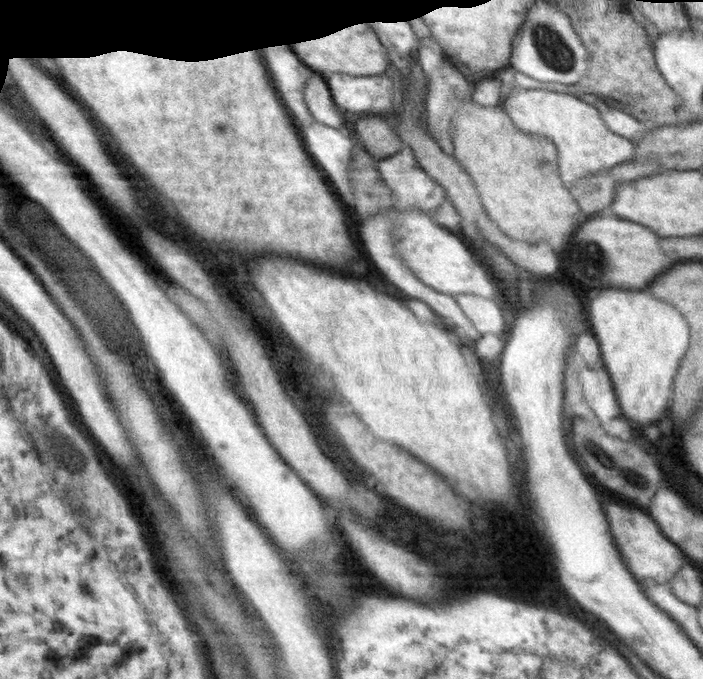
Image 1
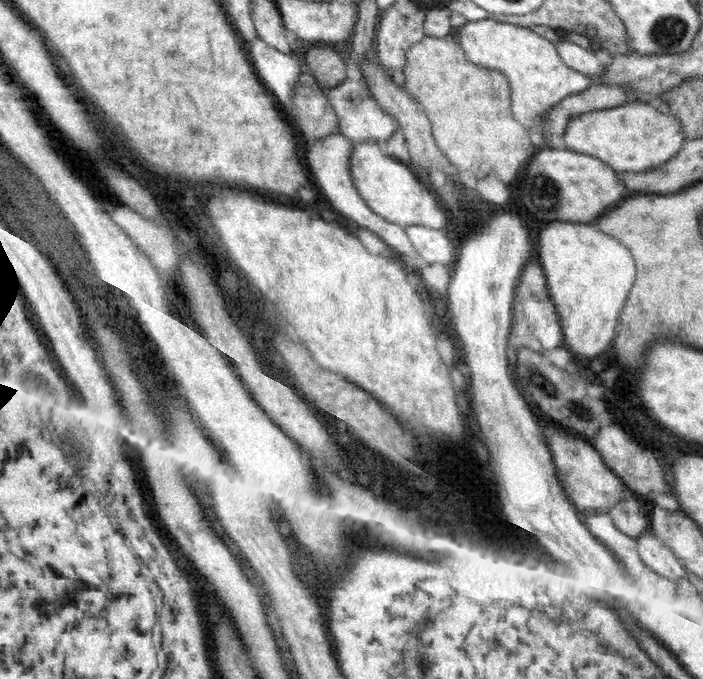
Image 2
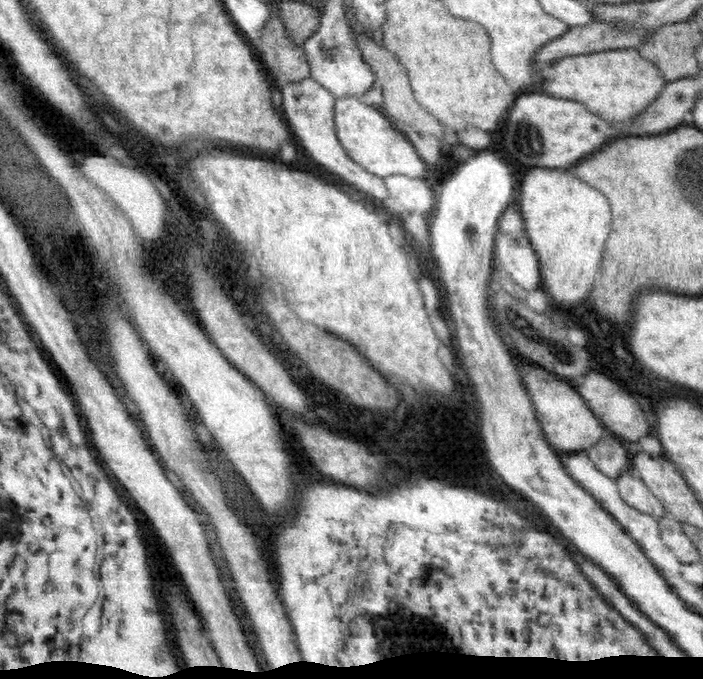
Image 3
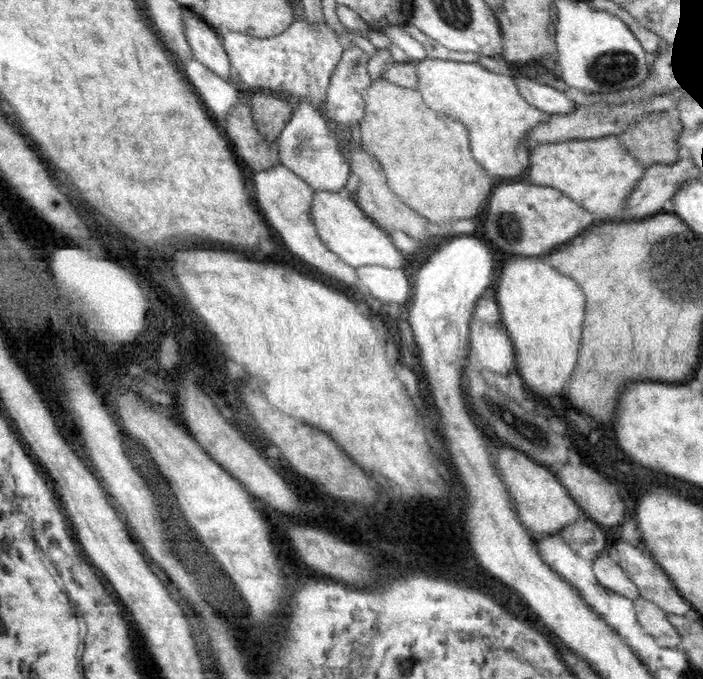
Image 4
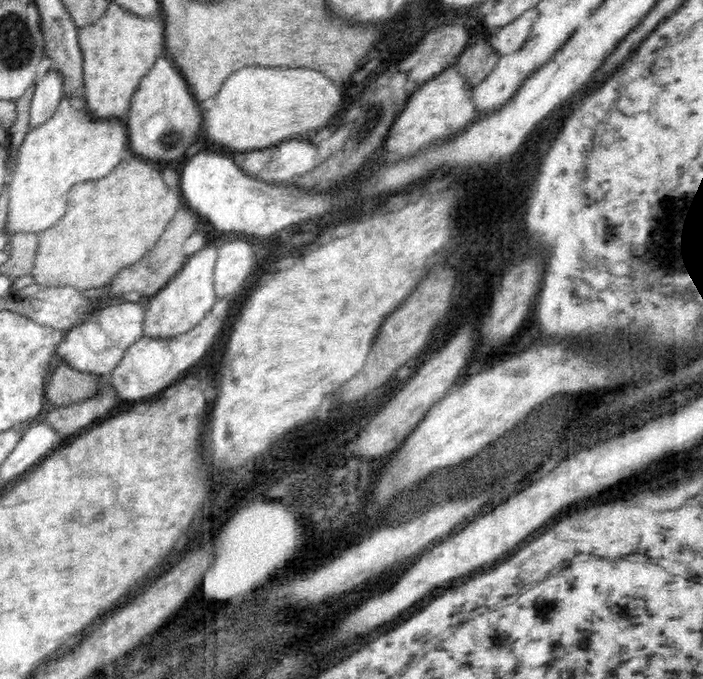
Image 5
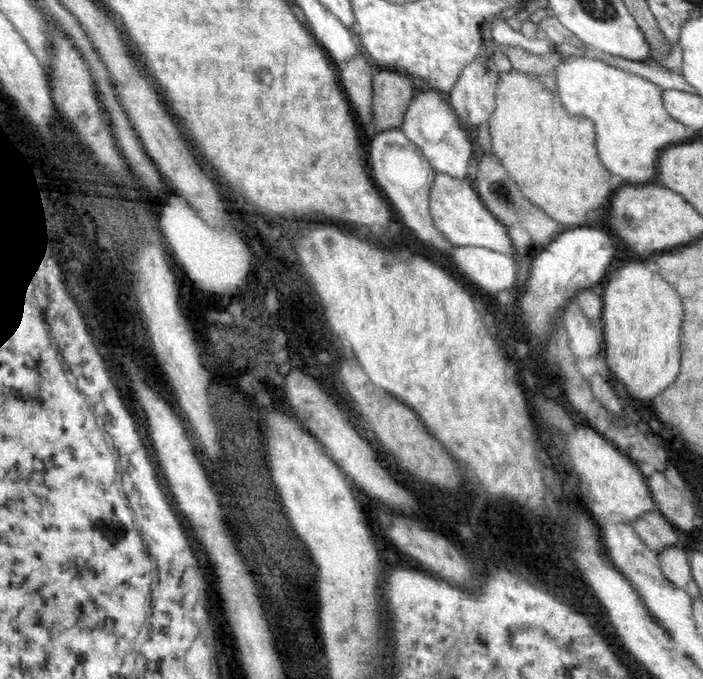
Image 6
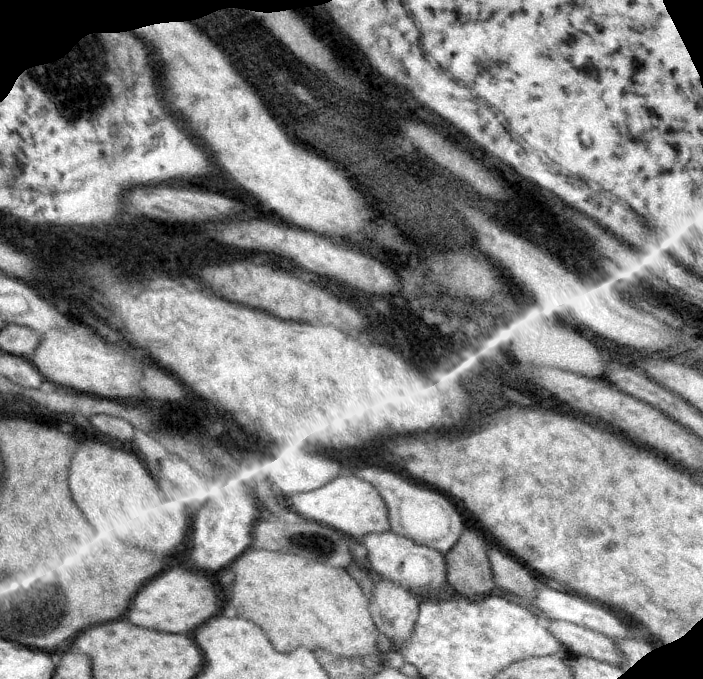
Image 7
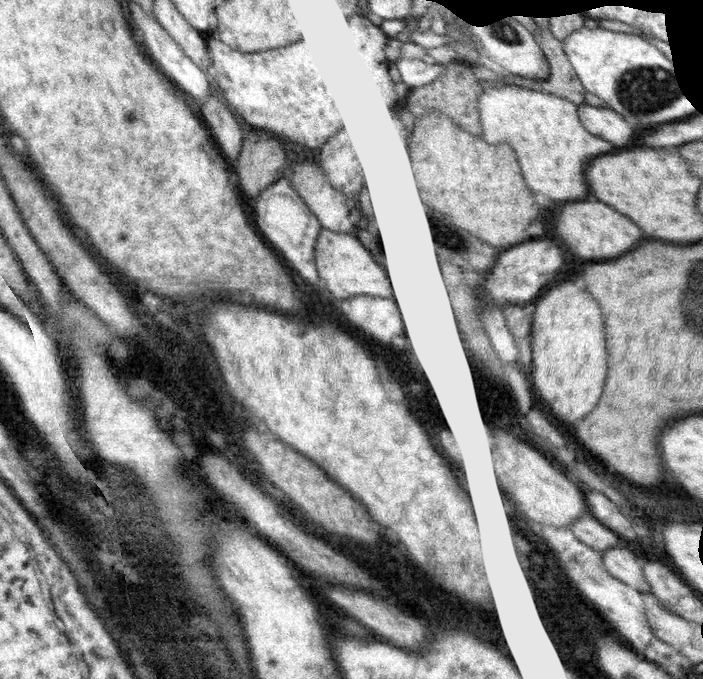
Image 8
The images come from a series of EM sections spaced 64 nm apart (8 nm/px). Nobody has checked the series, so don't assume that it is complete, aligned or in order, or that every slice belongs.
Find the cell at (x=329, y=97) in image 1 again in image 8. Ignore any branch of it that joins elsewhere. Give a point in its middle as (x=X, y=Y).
(x=194, y=44)

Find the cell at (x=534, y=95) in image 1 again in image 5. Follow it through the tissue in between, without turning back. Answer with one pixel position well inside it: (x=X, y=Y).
(x=71, y=146)

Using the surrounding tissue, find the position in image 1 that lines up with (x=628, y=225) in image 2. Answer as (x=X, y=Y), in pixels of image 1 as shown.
(x=680, y=293)

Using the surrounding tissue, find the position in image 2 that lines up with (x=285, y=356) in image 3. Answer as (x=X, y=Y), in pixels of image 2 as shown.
(x=332, y=423)

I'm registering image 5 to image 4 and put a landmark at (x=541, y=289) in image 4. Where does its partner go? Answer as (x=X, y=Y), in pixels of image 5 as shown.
(x=232, y=109)

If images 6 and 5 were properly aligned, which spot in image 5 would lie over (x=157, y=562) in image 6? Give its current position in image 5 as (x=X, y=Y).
(x=572, y=555)

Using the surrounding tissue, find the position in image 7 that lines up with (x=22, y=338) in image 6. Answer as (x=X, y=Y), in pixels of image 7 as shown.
(x=657, y=190)

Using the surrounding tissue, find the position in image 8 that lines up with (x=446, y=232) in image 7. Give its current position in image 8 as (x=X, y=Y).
(x=122, y=478)

